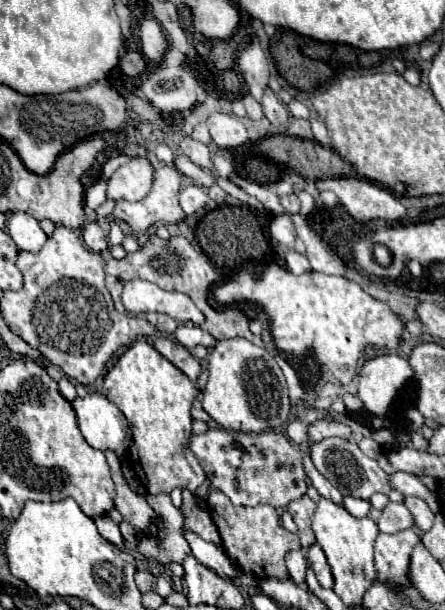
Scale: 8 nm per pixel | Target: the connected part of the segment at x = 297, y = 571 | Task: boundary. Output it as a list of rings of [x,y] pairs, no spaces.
[[[302,548],[286,554],[286,566],[288,566],[290,578],[292,578],[300,588],[306,588],[304,578],[306,578],[308,562],[306,562],[306,554],[304,554],[304,550],[302,550]]]

